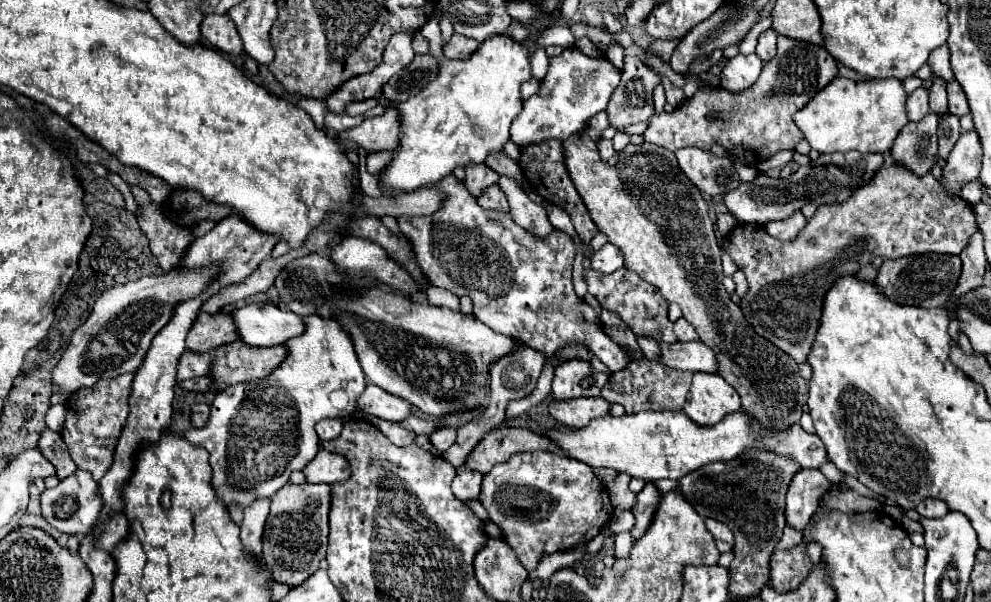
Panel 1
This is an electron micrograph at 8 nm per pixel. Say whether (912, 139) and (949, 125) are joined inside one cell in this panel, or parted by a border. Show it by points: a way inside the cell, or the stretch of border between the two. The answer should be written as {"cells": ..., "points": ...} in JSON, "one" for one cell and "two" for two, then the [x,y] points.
{"cells":"two","points":[[938,157],[939,146],[937,131],[941,117]]}

